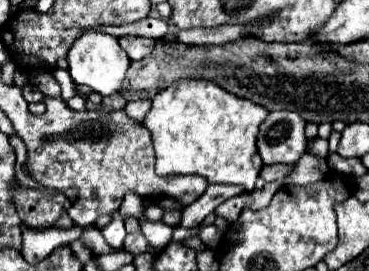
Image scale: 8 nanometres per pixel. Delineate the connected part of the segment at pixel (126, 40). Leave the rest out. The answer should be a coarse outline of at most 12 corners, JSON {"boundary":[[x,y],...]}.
{"boundary":[[120,36],[120,46],[130,60],[148,56],[156,40],[142,36]]}

